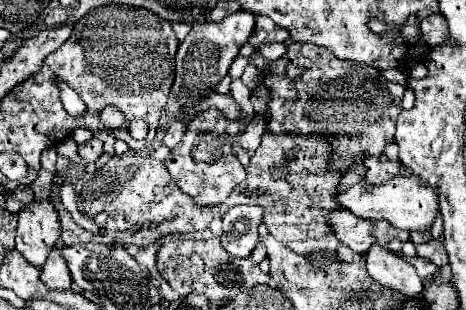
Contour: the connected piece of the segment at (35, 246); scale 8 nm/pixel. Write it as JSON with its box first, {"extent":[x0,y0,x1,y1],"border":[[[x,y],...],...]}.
{"extent":[17,200,61,268],"border":[[[51,200],[31,202],[19,212],[17,252],[35,268],[43,268],[51,248],[61,236],[57,208]]]}

